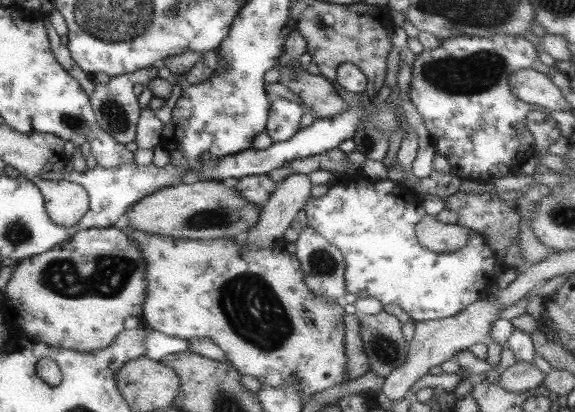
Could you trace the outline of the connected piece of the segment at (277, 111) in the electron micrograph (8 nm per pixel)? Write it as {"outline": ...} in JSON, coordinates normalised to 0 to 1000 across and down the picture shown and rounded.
{"outline":[[[490,235],[468,252],[461,318],[473,345],[497,342],[522,313],[529,262]]]}

